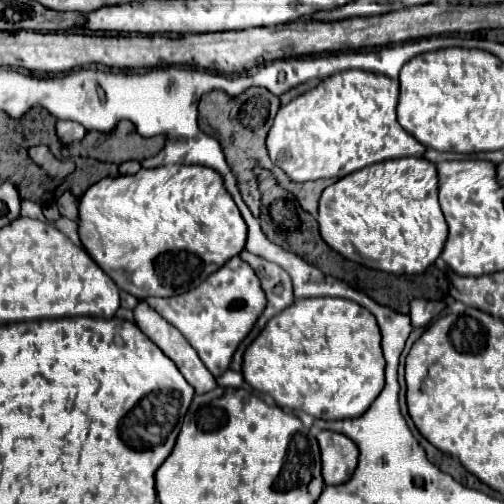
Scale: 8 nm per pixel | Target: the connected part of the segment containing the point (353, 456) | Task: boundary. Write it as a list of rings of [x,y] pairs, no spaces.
[[[321,431],[317,435],[321,449],[321,469],[325,485],[339,485],[351,479],[359,451],[351,439],[335,431]]]

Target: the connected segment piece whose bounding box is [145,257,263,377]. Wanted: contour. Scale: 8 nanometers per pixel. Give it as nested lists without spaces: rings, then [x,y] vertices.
[[[233,257],[219,271],[215,271],[215,275],[209,275],[199,287],[171,299],[149,297],[145,301],[167,323],[183,333],[211,375],[221,377],[229,369],[231,355],[235,353],[237,345],[251,331],[259,311],[263,311],[263,289],[259,287],[259,279],[255,279],[251,267],[247,267],[247,263],[243,263],[239,257]]]

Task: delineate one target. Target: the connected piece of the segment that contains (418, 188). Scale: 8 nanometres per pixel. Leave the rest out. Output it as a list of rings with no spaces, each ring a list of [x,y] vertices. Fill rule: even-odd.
[[[401,157],[359,169],[329,185],[319,199],[319,233],[345,259],[393,275],[423,273],[441,255],[447,223],[437,203],[437,169],[421,157]]]

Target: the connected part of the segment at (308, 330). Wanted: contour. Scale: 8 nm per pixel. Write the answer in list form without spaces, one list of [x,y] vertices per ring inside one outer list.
[[[313,297],[297,299],[291,307],[275,315],[253,339],[243,355],[243,379],[259,393],[267,393],[283,409],[305,412],[315,419],[349,419],[363,415],[383,389],[385,359],[375,317],[349,299]]]

